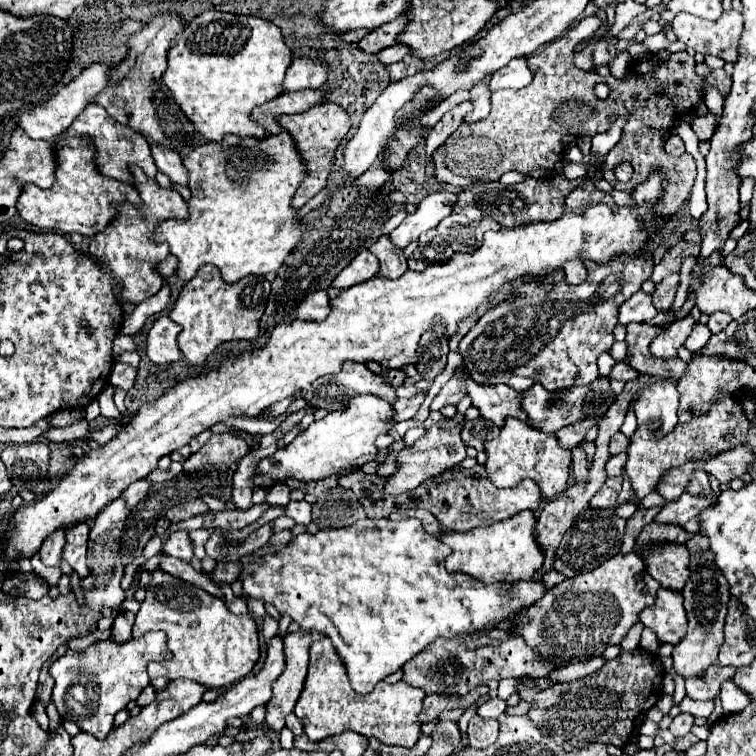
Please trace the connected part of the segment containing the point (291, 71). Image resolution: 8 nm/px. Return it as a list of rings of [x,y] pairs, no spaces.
[[[301,56],[299,60],[293,60],[287,68],[285,80],[283,80],[283,92],[303,90],[303,88],[319,88],[327,78],[327,68],[319,64],[317,58]]]

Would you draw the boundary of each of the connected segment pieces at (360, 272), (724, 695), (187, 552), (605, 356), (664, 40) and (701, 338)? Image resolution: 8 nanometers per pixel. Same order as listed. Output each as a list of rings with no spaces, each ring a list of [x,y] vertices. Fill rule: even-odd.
[[[369,250],[359,252],[355,260],[333,280],[333,288],[349,288],[361,282],[367,282],[379,274],[379,260]]]
[[[733,680],[723,682],[719,698],[721,698],[721,704],[723,704],[723,714],[741,712],[751,702],[751,698],[747,696],[747,692],[741,690]]]
[[[185,530],[173,532],[169,536],[169,540],[165,542],[163,552],[167,552],[169,556],[175,556],[175,558],[181,558],[185,562],[191,562],[191,558],[193,558],[193,544],[189,542],[189,532],[185,532]]]
[[[602,353],[597,359],[599,377],[607,377],[615,364],[615,360],[611,358],[609,353]]]
[[[657,33],[649,35],[645,38],[643,43],[647,44],[652,53],[658,53],[667,48],[669,40],[665,33]]]
[[[695,324],[691,336],[685,342],[685,348],[691,350],[691,352],[697,352],[697,350],[701,350],[707,344],[709,338],[711,338],[711,330],[705,324]]]

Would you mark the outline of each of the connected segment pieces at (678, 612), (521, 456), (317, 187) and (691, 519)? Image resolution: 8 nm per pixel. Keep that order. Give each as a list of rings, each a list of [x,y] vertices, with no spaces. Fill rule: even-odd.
[[[659,588],[653,608],[645,608],[639,620],[651,628],[661,642],[677,644],[687,632],[687,616],[683,608],[683,592]]]
[[[505,420],[501,436],[495,438],[493,442],[487,442],[485,452],[487,452],[485,472],[497,488],[515,486],[521,480],[531,478],[535,484],[539,484],[539,490],[545,500],[559,496],[567,488],[571,452],[559,448],[555,434],[545,434],[541,430],[525,426],[521,424],[521,420]]]
[[[323,102],[305,112],[299,112],[299,114],[277,116],[277,122],[281,124],[283,130],[287,130],[291,134],[295,148],[305,164],[305,180],[301,182],[301,186],[297,188],[297,192],[291,200],[291,206],[295,210],[299,210],[299,208],[303,208],[303,204],[307,204],[317,192],[321,192],[327,186],[327,178],[329,178],[331,164],[333,164],[333,154],[335,154],[339,142],[345,138],[349,126],[351,126],[351,120],[349,120],[349,114],[341,106]]]
[[[683,492],[679,496],[679,500],[675,502],[667,502],[663,506],[663,510],[657,514],[655,520],[659,522],[673,522],[673,524],[679,524],[683,526],[689,534],[693,532],[699,532],[699,514],[701,510],[705,508],[711,508],[717,504],[717,496],[705,496],[705,494],[699,494],[699,496],[693,496],[693,494],[687,494]]]

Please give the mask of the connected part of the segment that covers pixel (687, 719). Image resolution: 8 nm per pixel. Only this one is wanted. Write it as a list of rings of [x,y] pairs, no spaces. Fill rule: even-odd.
[[[677,714],[669,726],[669,732],[673,736],[685,736],[693,726],[693,716],[691,714]]]

